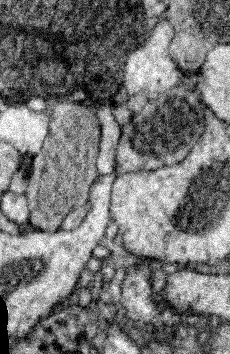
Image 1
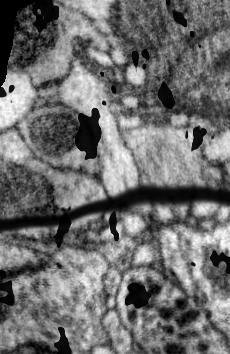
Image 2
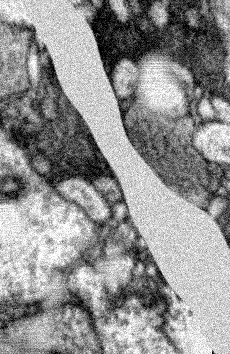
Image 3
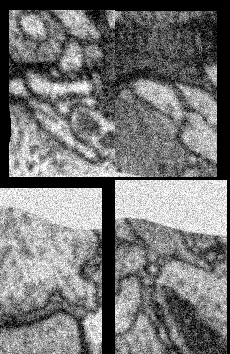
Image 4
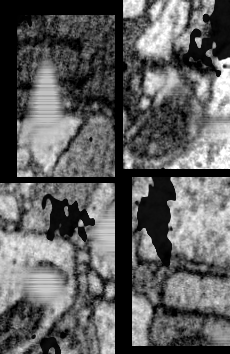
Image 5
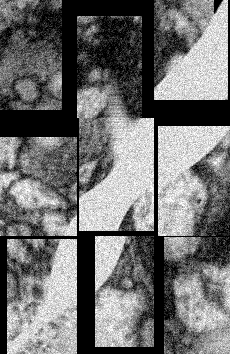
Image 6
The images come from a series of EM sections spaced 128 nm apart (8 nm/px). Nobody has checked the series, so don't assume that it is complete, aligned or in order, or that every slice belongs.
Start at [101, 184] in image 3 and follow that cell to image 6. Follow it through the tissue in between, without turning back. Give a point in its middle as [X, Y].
[84, 171]

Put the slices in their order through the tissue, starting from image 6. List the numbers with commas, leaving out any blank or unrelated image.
6, 3, 4, 5, 1, 2

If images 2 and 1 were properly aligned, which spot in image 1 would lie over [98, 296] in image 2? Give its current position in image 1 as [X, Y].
[131, 305]

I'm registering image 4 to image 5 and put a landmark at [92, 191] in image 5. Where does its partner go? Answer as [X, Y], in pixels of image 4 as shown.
[122, 165]

